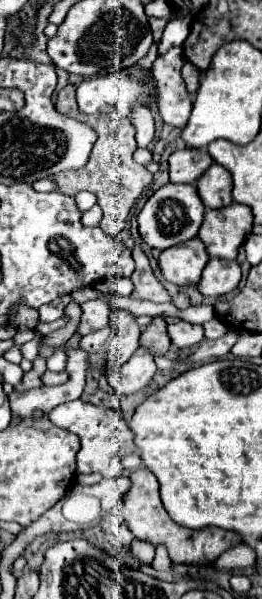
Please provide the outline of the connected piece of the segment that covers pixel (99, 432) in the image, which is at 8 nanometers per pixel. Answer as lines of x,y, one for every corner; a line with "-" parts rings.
81,399
77,401
71,401
71,403
63,403
59,407
55,407
51,413
49,413
49,419
57,425
57,427
65,427
69,429
71,433
79,435
81,439
81,449
77,453
77,473
97,473
101,469
101,465
113,457
113,455
119,455
119,457
125,457
125,455
131,455
135,453
135,443
133,443
133,433
129,431
125,419
115,411
115,409
109,409
105,405
91,405
91,403
85,403

